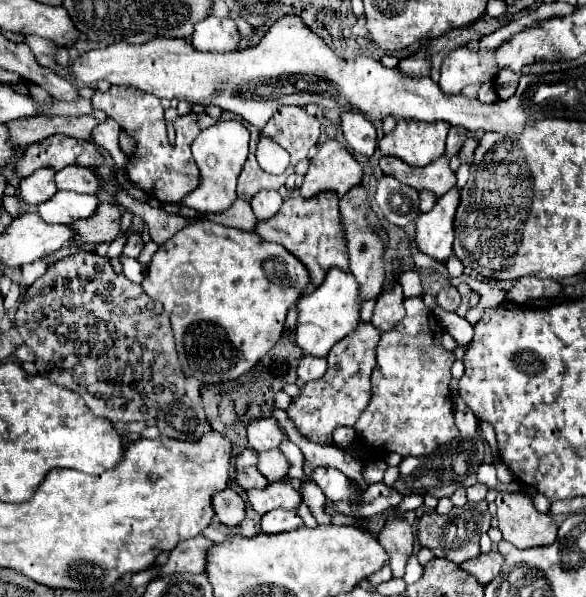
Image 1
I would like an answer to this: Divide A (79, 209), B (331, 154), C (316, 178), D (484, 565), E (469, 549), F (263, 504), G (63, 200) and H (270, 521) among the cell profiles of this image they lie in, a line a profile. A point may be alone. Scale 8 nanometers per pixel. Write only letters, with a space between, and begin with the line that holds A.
A G
B C
D
E
F
H

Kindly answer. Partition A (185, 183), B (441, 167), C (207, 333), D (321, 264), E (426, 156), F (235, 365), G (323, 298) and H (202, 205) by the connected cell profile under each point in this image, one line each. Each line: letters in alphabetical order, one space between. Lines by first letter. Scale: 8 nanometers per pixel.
A
B
C F
D
E
G
H

